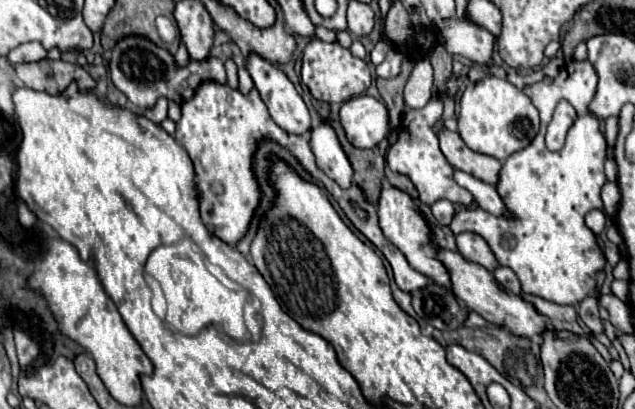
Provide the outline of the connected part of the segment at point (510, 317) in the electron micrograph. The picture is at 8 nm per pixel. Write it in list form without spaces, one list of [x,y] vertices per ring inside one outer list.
[[[438,247],[438,251],[436,251],[436,259],[446,267],[448,275],[450,275],[452,293],[458,299],[462,299],[470,311],[476,311],[486,321],[504,325],[506,329],[510,329],[514,335],[520,335],[520,337],[540,335],[546,327],[552,327],[552,323],[544,315],[540,315],[530,303],[526,303],[522,297],[510,295],[510,291],[498,287],[498,283],[494,283],[494,275],[490,271],[486,271],[482,265],[466,261],[458,251],[442,249],[442,247]]]

